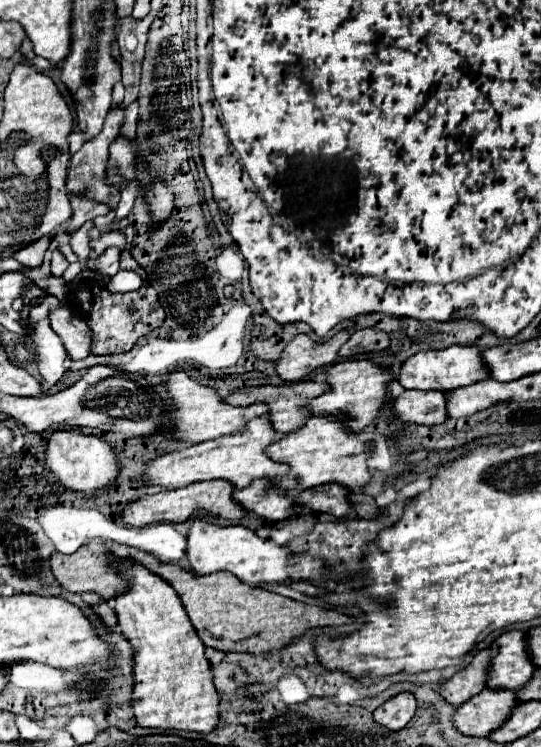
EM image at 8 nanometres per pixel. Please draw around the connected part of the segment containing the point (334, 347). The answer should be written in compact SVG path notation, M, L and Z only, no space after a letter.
M339 331L325 343L315 343L307 335L297 335L281 353L275 371L285 383L303 381L317 367L331 365L337 359L339 347L351 337L349 331Z

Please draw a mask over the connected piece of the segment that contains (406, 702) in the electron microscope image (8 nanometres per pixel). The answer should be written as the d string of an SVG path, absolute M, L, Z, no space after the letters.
M399 693L397 697L389 699L379 709L375 709L373 719L375 719L375 723L379 723L391 731L399 731L411 721L415 707L417 707L417 701L415 701L413 693Z

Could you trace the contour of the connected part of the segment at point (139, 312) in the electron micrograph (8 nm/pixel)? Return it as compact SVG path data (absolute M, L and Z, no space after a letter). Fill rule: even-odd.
M93 281L87 287L73 291L71 301L75 303L77 311L85 317L87 325L93 333L91 353L93 355L113 355L129 351L139 337L151 333L165 321L165 311L159 305L157 293L141 287L135 293L111 293L101 283ZM131 309L131 311L129 311Z

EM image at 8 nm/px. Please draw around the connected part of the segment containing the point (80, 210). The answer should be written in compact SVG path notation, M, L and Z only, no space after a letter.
M68 192L70 204L73 208L73 217L69 221L69 229L77 229L81 227L85 221L89 221L91 217L97 217L97 215L107 215L111 211L111 207L107 207L105 203L92 202L88 199L82 199L74 196Z

